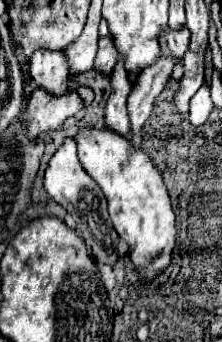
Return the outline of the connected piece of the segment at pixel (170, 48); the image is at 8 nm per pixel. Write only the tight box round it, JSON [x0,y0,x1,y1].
[160,28,190,64]

